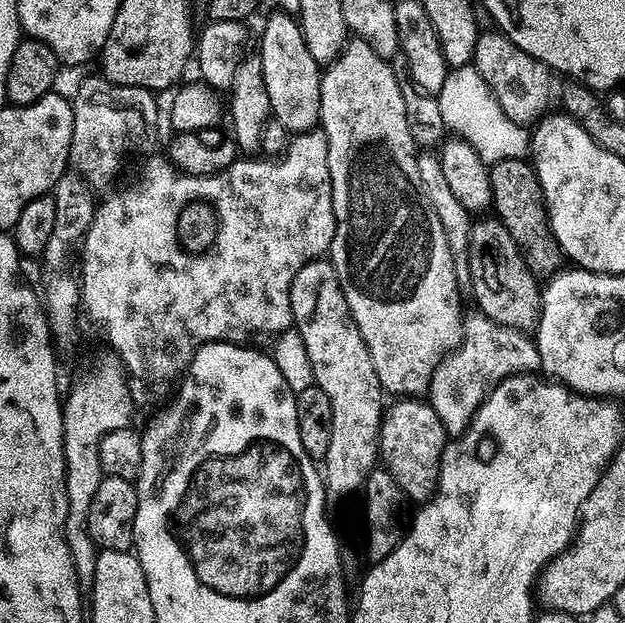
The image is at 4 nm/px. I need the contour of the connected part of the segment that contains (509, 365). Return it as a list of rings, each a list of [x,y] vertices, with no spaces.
[[[472,311],[464,317],[464,336],[452,352],[438,363],[428,384],[426,400],[434,407],[449,438],[461,437],[485,397],[507,377],[541,368],[535,340],[525,330],[506,327],[486,314]]]

